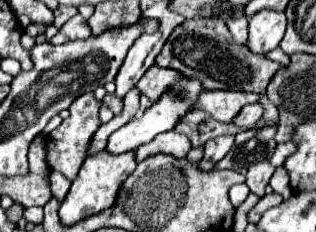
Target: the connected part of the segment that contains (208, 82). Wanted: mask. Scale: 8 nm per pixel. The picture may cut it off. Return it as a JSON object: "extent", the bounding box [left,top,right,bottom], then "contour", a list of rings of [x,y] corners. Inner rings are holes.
{"extent":[154,17,280,93],"contour":[[[194,17],[178,25],[164,43],[164,49],[158,53],[154,65],[174,69],[186,77],[196,77],[206,89],[234,89],[252,93],[264,93],[266,85],[280,69],[274,61],[236,45],[226,21],[220,17]]]}

